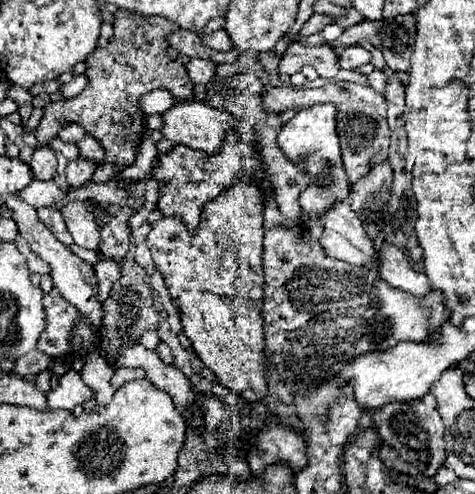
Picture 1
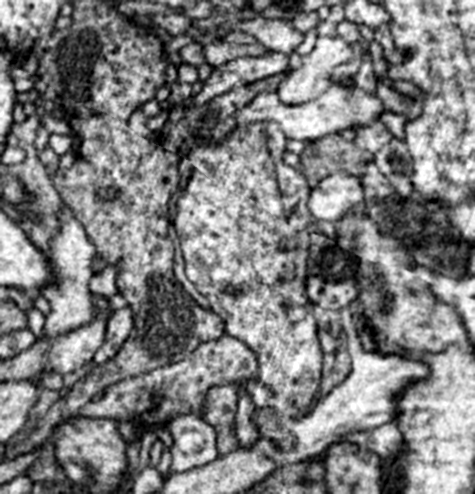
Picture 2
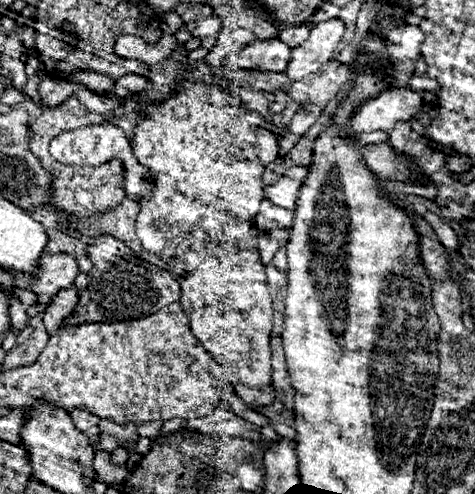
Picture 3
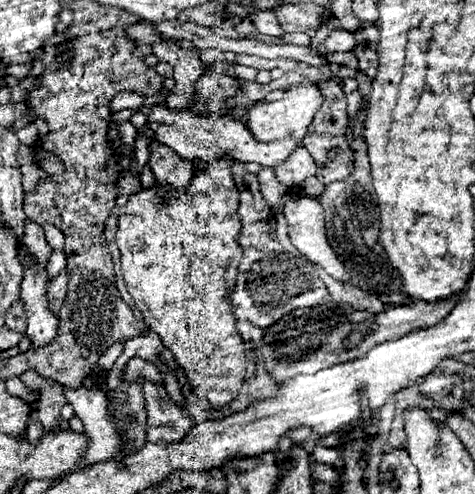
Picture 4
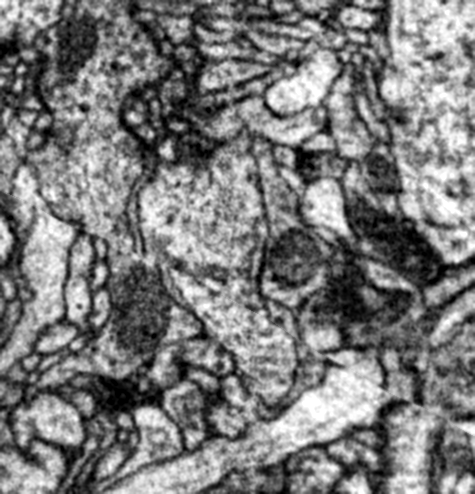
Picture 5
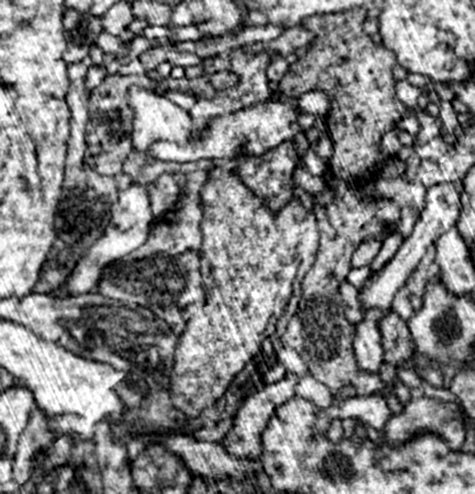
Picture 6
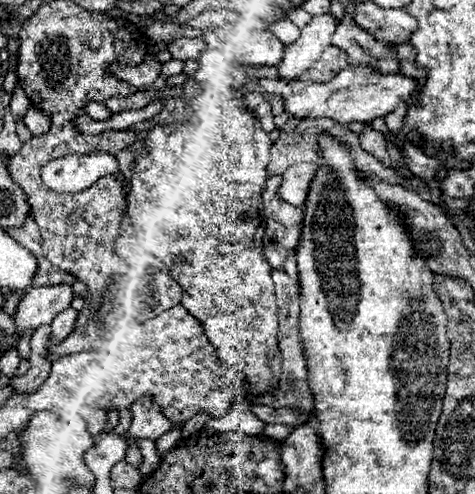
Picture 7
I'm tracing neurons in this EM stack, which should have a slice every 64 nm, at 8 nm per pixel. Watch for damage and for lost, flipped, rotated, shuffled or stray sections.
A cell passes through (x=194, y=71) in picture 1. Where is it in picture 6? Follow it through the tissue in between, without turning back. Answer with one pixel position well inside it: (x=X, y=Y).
(x=277, y=67)

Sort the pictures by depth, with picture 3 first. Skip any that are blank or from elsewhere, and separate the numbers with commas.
3, 7, 2, 5, 4, 6, 1

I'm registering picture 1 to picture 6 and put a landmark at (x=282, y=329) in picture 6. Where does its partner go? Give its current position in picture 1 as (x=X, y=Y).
(x=164, y=317)

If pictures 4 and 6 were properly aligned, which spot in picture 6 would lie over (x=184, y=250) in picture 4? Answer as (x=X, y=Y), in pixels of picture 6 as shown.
(x=250, y=252)

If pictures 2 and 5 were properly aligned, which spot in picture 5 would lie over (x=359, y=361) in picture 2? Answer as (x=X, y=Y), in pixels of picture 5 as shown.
(x=332, y=370)

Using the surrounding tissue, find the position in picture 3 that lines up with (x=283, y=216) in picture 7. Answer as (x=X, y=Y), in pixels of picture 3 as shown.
(x=280, y=220)

